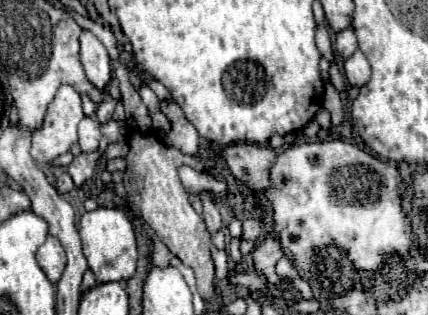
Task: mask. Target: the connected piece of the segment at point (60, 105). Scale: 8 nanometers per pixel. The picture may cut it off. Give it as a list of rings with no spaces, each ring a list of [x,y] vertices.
[[[60,86],[48,106],[44,124],[32,134],[32,158],[48,164],[68,152],[76,142],[76,126],[84,118],[80,94],[72,86]]]

